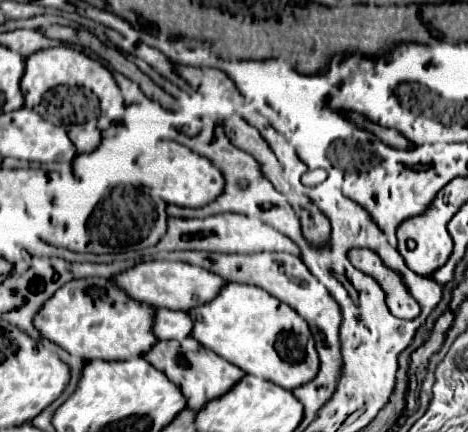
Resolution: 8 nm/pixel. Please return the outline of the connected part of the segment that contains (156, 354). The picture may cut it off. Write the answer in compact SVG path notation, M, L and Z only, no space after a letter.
M187 338L183 342L159 340L147 354L143 354L143 358L149 364L153 364L159 372L163 372L177 388L181 388L189 408L201 408L205 400L213 400L213 396L221 396L221 392L227 392L237 380L241 380L241 376L245 376L241 368L229 364L215 352L209 352L193 338Z

